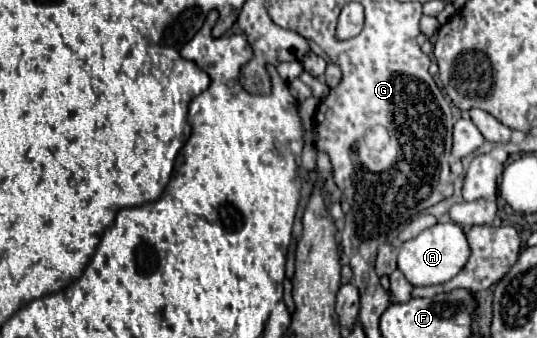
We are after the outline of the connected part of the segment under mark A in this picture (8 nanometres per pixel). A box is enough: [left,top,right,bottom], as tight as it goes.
[398,222,470,286]

